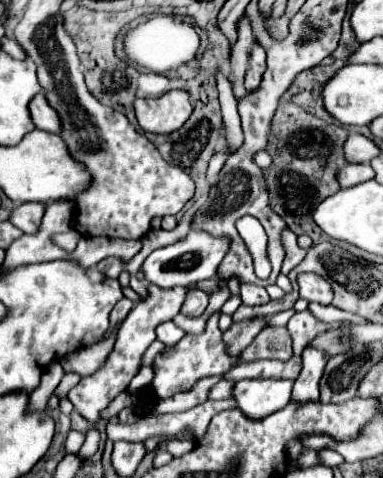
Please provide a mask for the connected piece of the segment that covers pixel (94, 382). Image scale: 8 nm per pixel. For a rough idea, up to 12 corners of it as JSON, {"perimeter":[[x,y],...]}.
{"perimeter":[[190,287],[158,289],[118,329],[106,363],[68,393],[90,423],[142,367]]}

